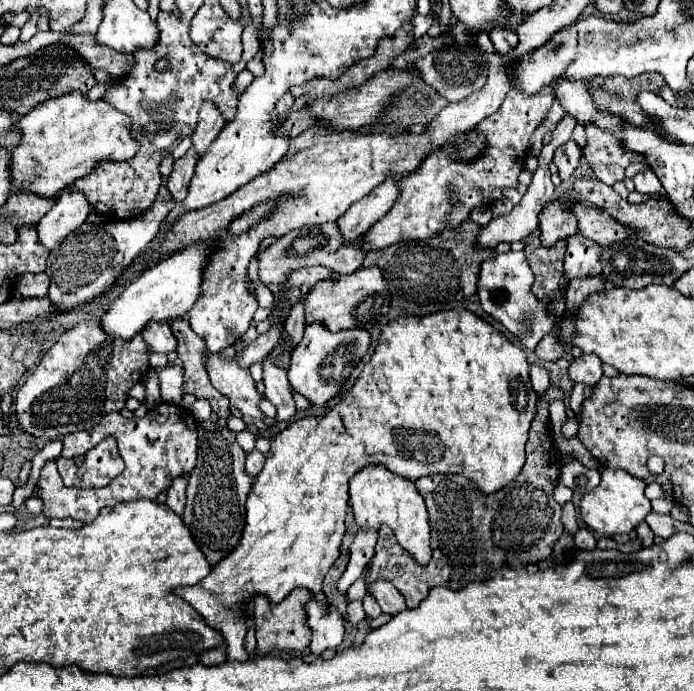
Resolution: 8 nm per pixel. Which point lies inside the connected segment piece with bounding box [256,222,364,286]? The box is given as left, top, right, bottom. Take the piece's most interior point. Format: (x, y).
(314, 245)

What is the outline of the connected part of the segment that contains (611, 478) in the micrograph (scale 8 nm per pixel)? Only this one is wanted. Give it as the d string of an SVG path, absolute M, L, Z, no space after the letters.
M606 468L602 472L602 482L580 498L580 516L582 522L600 536L614 536L614 534L630 534L652 510L650 500L644 496L646 482L626 474L626 470L612 470Z

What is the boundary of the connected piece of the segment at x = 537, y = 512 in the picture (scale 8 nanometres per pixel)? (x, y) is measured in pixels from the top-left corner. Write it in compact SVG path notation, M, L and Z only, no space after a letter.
M550 386L544 398L538 402L538 412L532 422L530 440L526 444L526 464L518 478L508 484L508 500L506 488L486 496L460 474L434 474L418 478L416 488L424 496L430 512L434 550L432 560L426 566L419 565L399 545L392 530L382 525L378 531L376 556L370 562L366 584L370 584L374 578L386 578L402 592L408 606L416 608L432 586L448 586L452 590L460 590L470 582L486 580L486 574L494 570L526 568L528 564L538 564L540 560L550 558L556 540L562 536L562 508L552 498L552 488L558 482L562 458L554 448L548 432L550 400L562 400L562 390Z

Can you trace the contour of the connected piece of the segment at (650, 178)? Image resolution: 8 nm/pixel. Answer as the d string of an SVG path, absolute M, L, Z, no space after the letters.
M644 170L644 172L638 172L634 178L632 178L634 186L636 186L636 192L642 192L642 194L654 194L654 192L662 192L662 184L658 182L656 174L652 170Z

